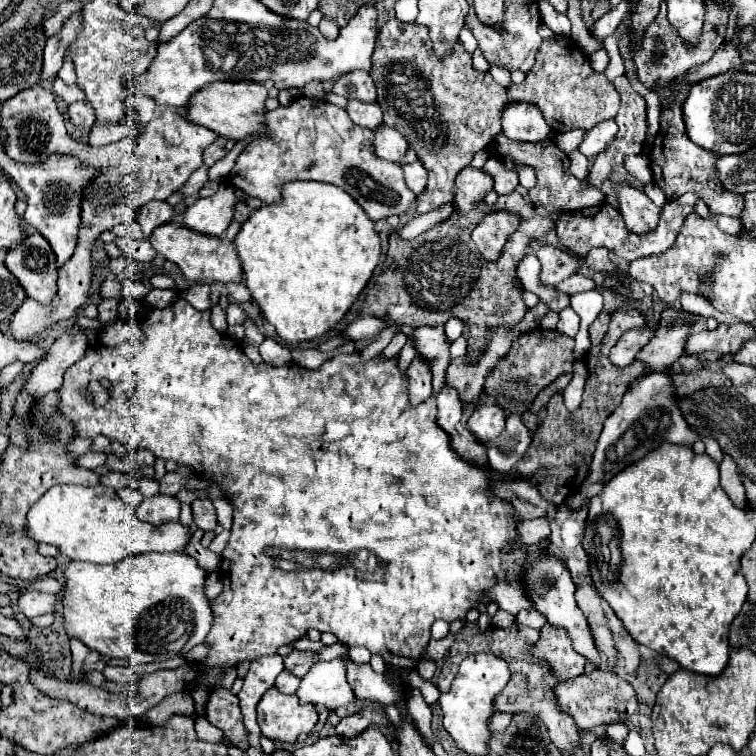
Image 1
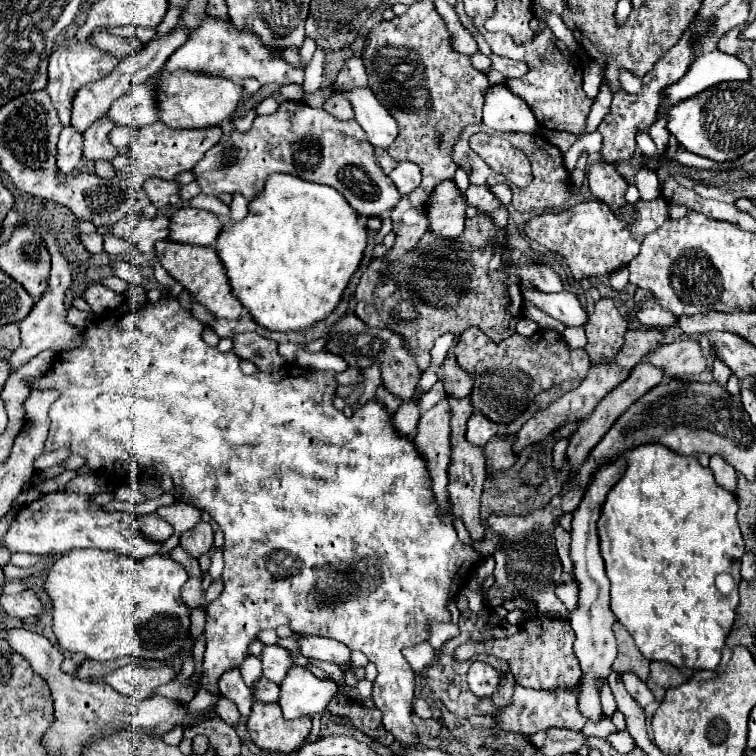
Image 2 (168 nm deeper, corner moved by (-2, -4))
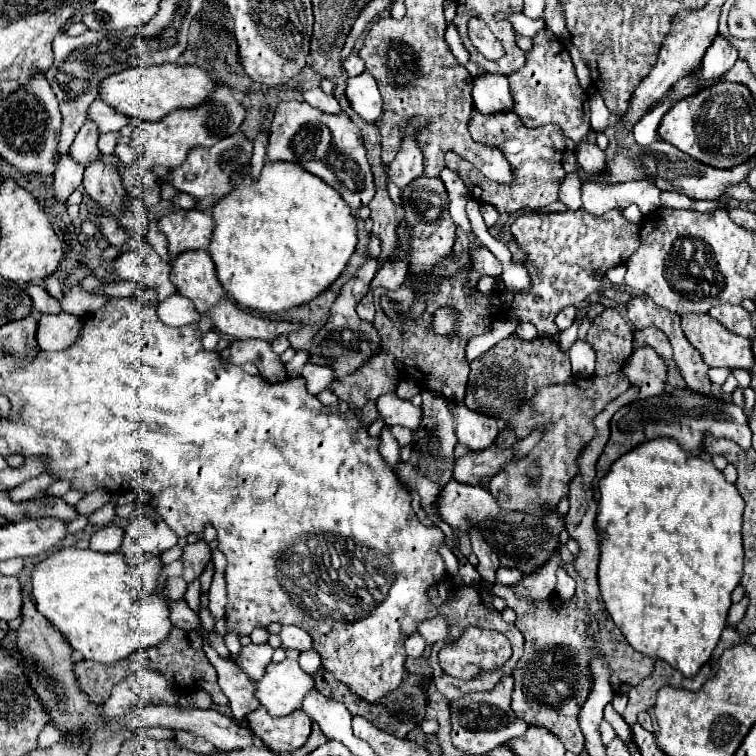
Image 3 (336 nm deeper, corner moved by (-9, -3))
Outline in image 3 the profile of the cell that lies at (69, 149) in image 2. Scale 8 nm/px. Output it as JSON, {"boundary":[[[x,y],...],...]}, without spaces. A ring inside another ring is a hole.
{"boundary":[[[63,155],[63,163],[59,163],[57,171],[53,173],[53,199],[55,203],[63,205],[67,197],[81,187],[83,181],[83,167],[69,161],[69,155]]]}

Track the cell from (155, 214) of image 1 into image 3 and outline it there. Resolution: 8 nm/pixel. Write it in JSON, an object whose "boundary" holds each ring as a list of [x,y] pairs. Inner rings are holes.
{"boundary":[[[143,243],[143,247],[135,251],[121,253],[113,261],[113,271],[125,281],[137,281],[139,285],[155,289],[159,301],[175,293],[175,285],[169,281],[171,265],[167,265],[149,243]]]}

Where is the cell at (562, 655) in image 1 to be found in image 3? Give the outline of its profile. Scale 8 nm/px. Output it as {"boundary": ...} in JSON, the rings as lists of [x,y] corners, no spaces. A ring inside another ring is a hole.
{"boundary":[[[629,387],[611,407],[605,407],[603,413],[595,417],[595,429],[597,435],[593,443],[581,453],[579,457],[579,475],[571,481],[569,489],[569,513],[565,517],[565,527],[569,535],[579,543],[579,555],[575,557],[573,571],[567,571],[575,581],[575,597],[569,601],[559,599],[553,594],[549,603],[547,601],[531,601],[527,597],[521,597],[515,593],[509,585],[501,585],[495,581],[493,595],[505,599],[507,607],[511,607],[517,613],[515,625],[525,637],[525,649],[519,657],[511,677],[515,679],[511,709],[513,713],[523,719],[529,725],[547,727],[557,739],[563,741],[567,751],[579,753],[585,745],[583,735],[579,733],[579,709],[583,707],[589,691],[591,691],[591,671],[589,671],[589,659],[595,653],[601,653],[607,659],[607,665],[611,669],[611,685],[617,695],[627,693],[635,683],[641,683],[647,675],[651,675],[655,661],[651,657],[645,657],[637,653],[627,639],[623,639],[621,631],[611,623],[601,599],[599,599],[599,585],[597,585],[597,561],[599,561],[599,541],[595,531],[595,515],[597,515],[597,503],[593,499],[593,479],[595,479],[595,463],[609,439],[609,421],[611,415],[635,401],[635,387]]]}

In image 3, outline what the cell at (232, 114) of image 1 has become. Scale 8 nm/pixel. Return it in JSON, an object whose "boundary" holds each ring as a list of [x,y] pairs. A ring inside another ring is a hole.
{"boundary":[[[165,63],[153,67],[129,67],[105,77],[99,83],[99,99],[131,119],[153,121],[161,119],[175,107],[197,107],[207,99],[207,95],[211,95],[213,85],[215,79],[207,71],[193,65]]]}

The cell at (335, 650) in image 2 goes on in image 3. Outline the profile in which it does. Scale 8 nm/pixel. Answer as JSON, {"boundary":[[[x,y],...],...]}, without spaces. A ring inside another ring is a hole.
{"boundary":[[[293,625],[281,627],[279,637],[281,637],[281,643],[283,643],[285,647],[297,649],[297,651],[311,649],[311,637],[307,635],[307,631],[303,631],[303,629],[299,629],[299,627],[293,627]]]}

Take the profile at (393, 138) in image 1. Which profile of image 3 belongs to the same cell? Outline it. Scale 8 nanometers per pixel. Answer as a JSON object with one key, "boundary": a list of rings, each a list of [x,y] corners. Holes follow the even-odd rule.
{"boundary":[[[363,71],[357,77],[351,77],[347,81],[347,99],[349,99],[351,107],[367,123],[375,123],[375,119],[383,113],[379,89],[377,89],[377,83],[369,71]]]}

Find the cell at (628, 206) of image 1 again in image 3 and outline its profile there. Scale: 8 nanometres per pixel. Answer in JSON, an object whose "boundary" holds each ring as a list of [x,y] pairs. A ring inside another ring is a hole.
{"boundary":[[[581,141],[575,145],[575,157],[577,157],[577,163],[579,167],[587,173],[587,175],[599,175],[599,171],[603,171],[605,167],[605,153],[595,145],[595,143],[589,143],[589,141]]]}

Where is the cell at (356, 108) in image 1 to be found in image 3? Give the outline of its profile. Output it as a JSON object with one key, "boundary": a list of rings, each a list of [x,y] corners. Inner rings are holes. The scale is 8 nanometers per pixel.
{"boundary":[[[321,87],[303,91],[303,99],[305,99],[309,105],[313,105],[313,107],[317,107],[317,109],[321,109],[321,111],[327,111],[327,113],[339,113],[339,111],[341,111],[339,101],[335,101],[333,95],[323,93]]]}

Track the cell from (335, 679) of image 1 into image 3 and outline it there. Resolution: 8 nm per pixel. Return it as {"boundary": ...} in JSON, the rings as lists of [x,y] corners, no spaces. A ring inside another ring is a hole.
{"boundary":[[[283,659],[281,663],[269,663],[261,679],[255,681],[257,701],[275,717],[289,715],[301,709],[303,695],[313,689],[315,683],[297,661]]]}

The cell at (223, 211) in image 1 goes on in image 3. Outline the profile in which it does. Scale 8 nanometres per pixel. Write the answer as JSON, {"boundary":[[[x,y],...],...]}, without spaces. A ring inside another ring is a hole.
{"boundary":[[[179,209],[159,219],[159,231],[167,237],[167,249],[171,255],[185,251],[207,249],[211,241],[211,215],[197,209]]]}

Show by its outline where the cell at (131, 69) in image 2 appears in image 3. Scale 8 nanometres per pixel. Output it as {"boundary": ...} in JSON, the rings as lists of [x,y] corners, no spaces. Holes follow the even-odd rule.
{"boundary":[[[85,123],[79,129],[79,133],[77,133],[77,137],[75,137],[75,141],[73,141],[71,149],[69,149],[71,159],[75,163],[83,165],[83,167],[91,165],[95,161],[95,157],[99,155],[97,137],[99,137],[99,131],[95,131],[95,125],[93,123]]]}

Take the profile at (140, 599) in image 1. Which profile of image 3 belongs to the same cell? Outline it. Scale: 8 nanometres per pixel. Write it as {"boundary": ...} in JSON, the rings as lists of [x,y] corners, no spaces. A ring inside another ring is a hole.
{"boundary":[[[65,547],[33,567],[33,597],[37,603],[37,611],[47,617],[47,621],[69,641],[75,651],[83,655],[83,659],[115,663],[131,655],[131,651],[155,647],[157,643],[167,639],[167,631],[171,629],[171,621],[167,619],[167,597],[155,595],[161,569],[161,559],[147,559],[139,567],[127,567],[121,553],[103,555],[91,549],[81,551],[77,547]]]}

